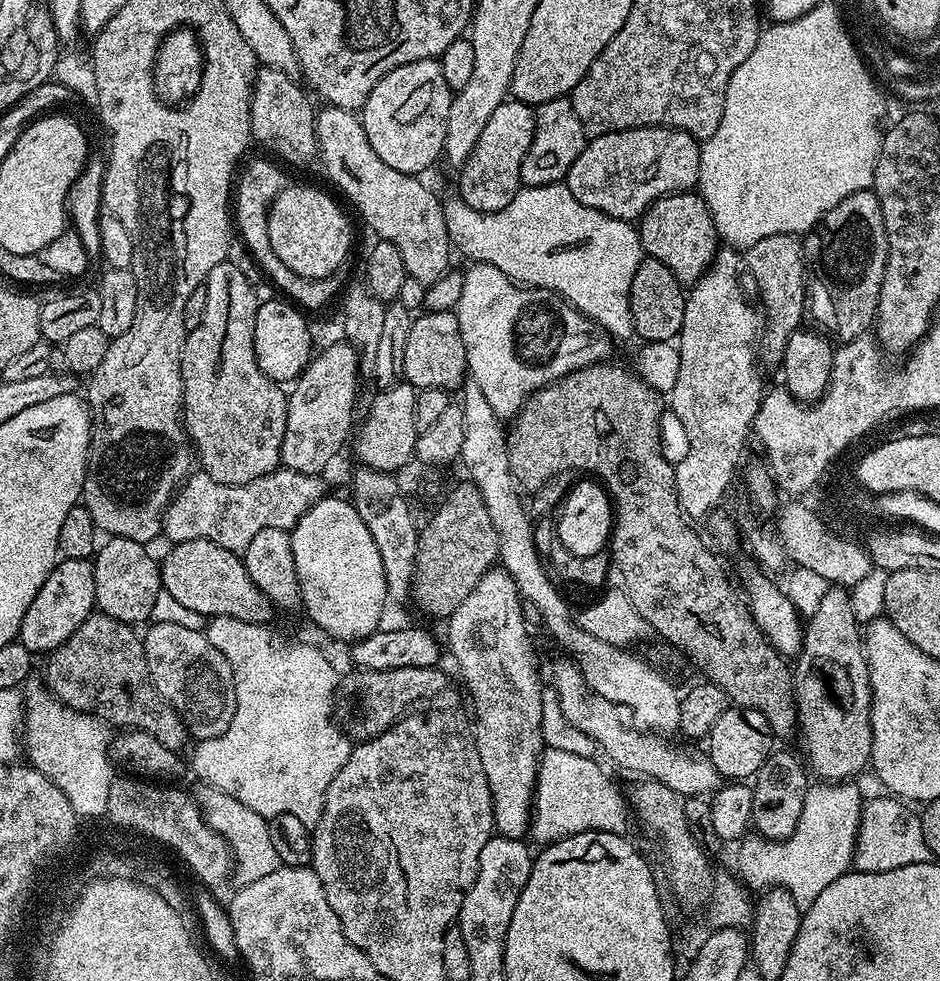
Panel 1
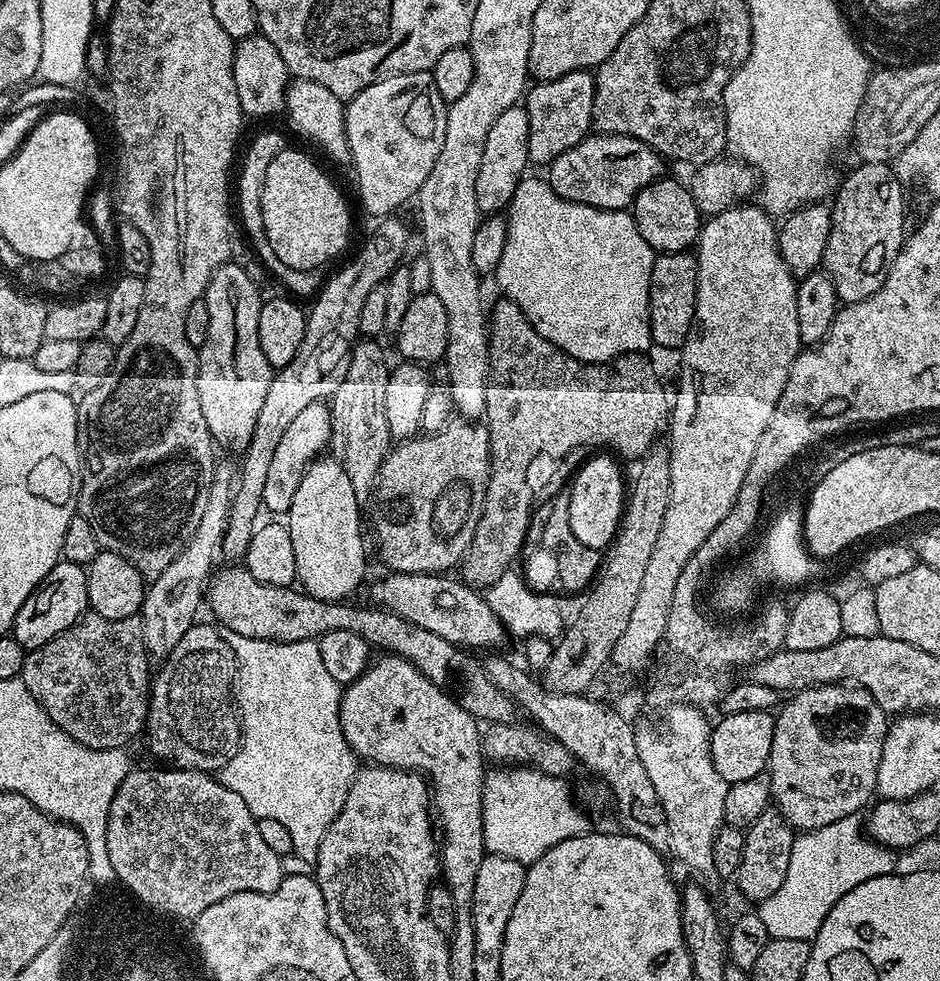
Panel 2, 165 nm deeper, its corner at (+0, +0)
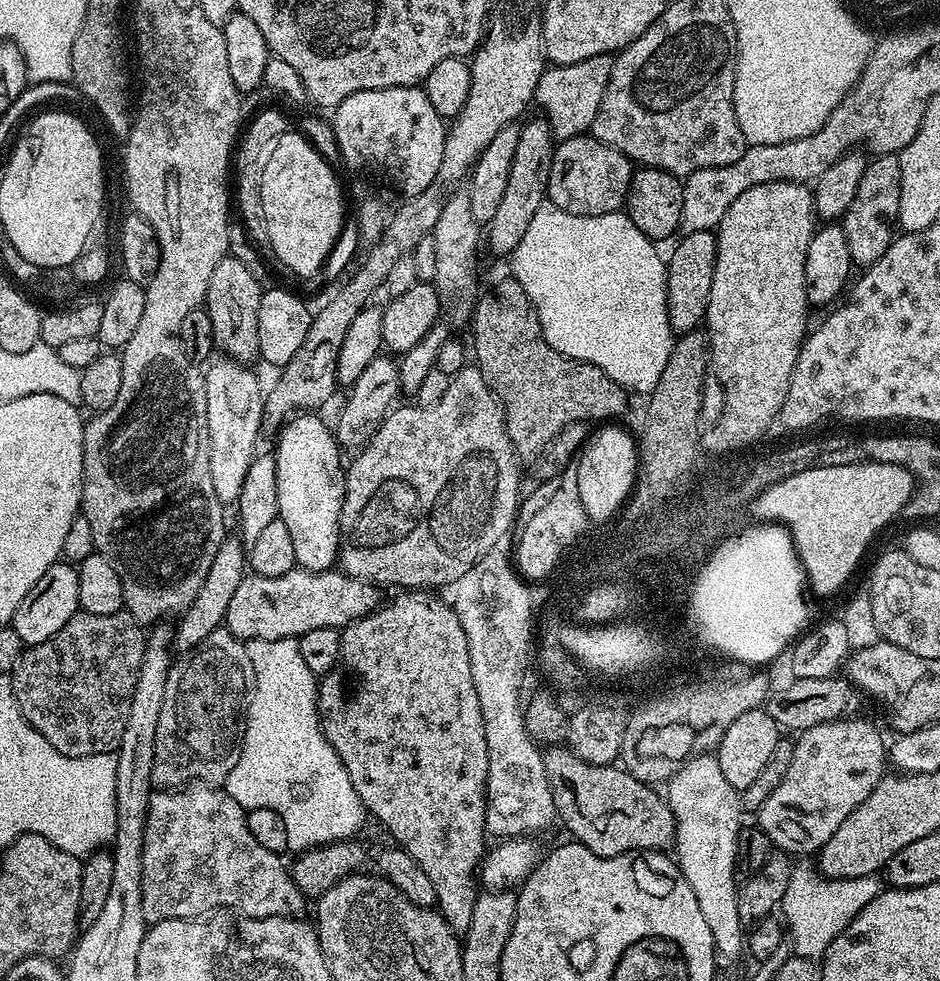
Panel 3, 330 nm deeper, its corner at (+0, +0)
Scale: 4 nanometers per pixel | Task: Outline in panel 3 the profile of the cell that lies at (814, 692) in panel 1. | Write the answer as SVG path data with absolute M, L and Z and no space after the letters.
M845 718L843 720L831 720L830 722L822 722L818 726L810 726L802 733L795 737L792 745L792 753L790 754L790 766L786 766L786 774L782 778L782 782L778 782L778 786L774 790L774 794L770 794L770 798L766 798L766 802L758 809L758 827L761 832L768 836L769 845L776 844L781 853L793 854L792 852L812 852L819 853L820 848L826 842L830 842L830 834L834 834L834 830L838 830L838 826L842 826L842 822L846 822L846 818L850 818L850 814L854 810L858 810L858 806L862 806L862 802L866 802L866 798L870 798L870 792L878 786L879 782L886 775L886 740L880 737L880 732L872 724L867 724L864 720L856 720L857 718Z

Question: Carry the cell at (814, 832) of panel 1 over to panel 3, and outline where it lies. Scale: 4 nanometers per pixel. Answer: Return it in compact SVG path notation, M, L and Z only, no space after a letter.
M793 867L790 886L786 886L786 894L780 899L779 915L782 917L783 927L786 929L787 939L790 941L791 951L807 960L819 961L824 951L850 926L850 922L872 901L882 890L882 880L879 875L863 876L862 878L846 878L845 880L830 880L819 875L815 867Z

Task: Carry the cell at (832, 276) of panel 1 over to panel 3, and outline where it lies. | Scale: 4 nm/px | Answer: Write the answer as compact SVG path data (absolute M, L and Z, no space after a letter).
M876 154L869 159L866 174L862 174L862 182L858 182L858 194L854 194L854 202L850 202L850 210L842 217L842 227L846 234L846 246L850 246L850 258L853 265L861 269L871 268L879 262L882 254L891 246L894 231L898 224L898 198L902 194L902 170L900 158L896 154Z

